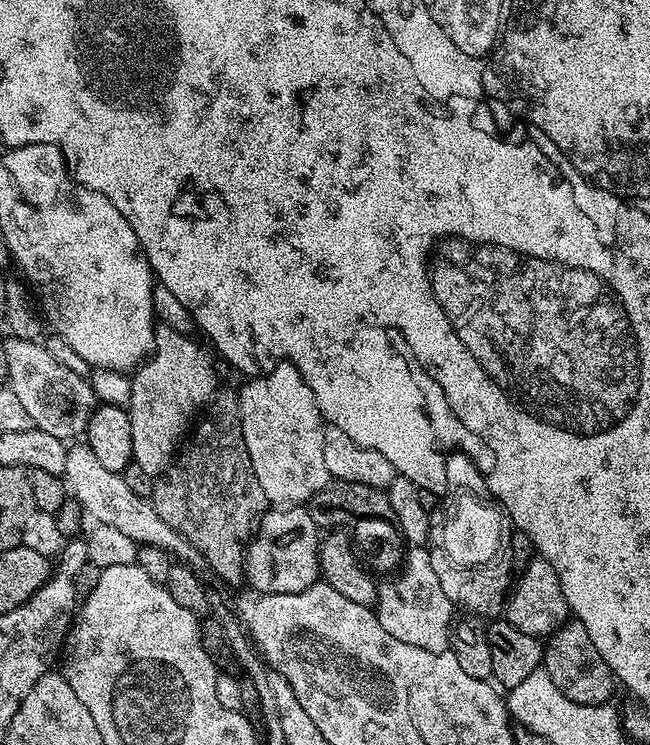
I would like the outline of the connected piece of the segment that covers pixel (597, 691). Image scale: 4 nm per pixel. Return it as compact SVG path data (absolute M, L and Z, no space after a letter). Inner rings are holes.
M569 619L568 623L547 637L542 667L550 674L554 686L558 686L558 690L562 690L570 702L607 704L613 699L614 677L610 666L606 666L602 654L598 654L598 646L594 646L590 634L586 634L586 626L582 626L578 619Z

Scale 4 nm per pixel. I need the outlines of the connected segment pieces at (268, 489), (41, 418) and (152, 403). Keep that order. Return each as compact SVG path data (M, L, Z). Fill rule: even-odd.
M282 360L263 376L247 381L241 392L240 421L242 422L242 438L246 442L246 454L250 454L250 466L254 466L254 478L262 485L262 494L266 494L272 506L304 506L323 488L327 488L330 477L326 470L326 457L322 454L325 421L320 414L314 394L302 378L302 374L288 360Z
M15 338L5 339L3 343L8 363L7 387L18 394L22 406L30 413L33 425L65 442L83 437L88 431L92 411L98 406L91 379L68 367L65 361L54 358L43 343Z
M160 326L155 334L156 346L152 355L131 373L132 389L127 410L130 434L134 434L132 459L146 470L146 474L159 478L176 459L182 441L218 389L217 361L211 351L208 353L198 341L191 340L193 337L187 332Z

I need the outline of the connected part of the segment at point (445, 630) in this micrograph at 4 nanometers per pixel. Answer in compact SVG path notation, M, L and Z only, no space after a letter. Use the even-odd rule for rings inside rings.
M411 547L399 572L379 581L374 611L378 622L382 622L382 630L400 642L430 653L449 651L454 605L446 598L445 588L440 576L434 572L431 551L427 547Z

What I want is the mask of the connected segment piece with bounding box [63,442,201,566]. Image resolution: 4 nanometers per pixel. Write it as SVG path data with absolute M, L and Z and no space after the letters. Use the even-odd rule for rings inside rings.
M76 442L68 448L63 479L66 481L71 495L80 503L81 509L87 515L89 512L96 524L115 526L122 534L134 538L137 546L148 544L160 547L189 566L201 563L200 552L194 545L181 532L166 526L166 522L162 522L162 518L158 518L151 499L134 494L134 490L130 490L130 486L126 486L121 473L103 468L98 463L94 450L90 450L87 443Z

